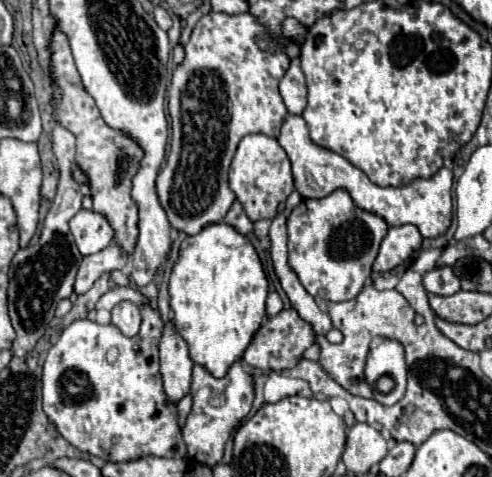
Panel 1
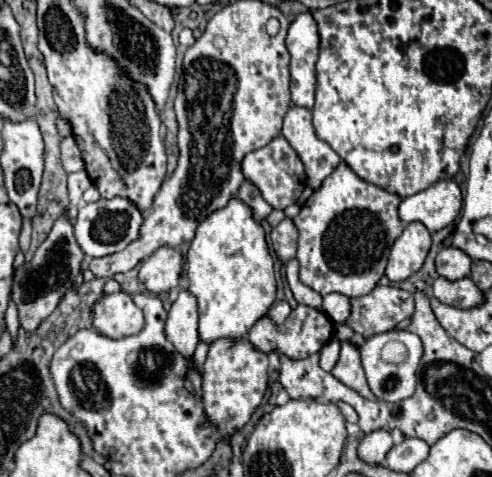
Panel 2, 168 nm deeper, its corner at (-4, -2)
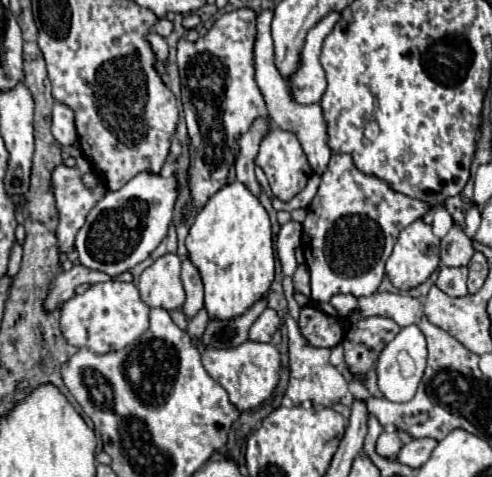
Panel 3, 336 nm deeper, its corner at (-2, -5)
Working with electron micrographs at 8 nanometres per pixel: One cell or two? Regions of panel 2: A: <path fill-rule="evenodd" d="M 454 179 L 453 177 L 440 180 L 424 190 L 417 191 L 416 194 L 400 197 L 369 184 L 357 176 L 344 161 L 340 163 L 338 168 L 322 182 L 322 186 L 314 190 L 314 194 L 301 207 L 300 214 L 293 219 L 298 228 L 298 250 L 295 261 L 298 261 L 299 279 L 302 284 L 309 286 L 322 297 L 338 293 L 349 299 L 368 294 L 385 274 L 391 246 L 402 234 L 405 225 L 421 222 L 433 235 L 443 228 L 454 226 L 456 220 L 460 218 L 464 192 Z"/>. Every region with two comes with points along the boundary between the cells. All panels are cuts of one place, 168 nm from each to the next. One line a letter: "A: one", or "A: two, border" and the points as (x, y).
A: two, border (401, 197), (396, 204), (396, 215), (404, 225)

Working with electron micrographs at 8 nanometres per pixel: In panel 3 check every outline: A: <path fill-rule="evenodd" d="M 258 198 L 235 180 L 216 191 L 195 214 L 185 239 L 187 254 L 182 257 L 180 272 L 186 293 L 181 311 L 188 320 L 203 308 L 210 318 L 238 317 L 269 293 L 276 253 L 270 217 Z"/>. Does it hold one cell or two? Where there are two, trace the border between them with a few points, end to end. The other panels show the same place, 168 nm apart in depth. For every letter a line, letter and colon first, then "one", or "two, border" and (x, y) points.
A: two, border (185, 255), (193, 263), (201, 277), (204, 307)

